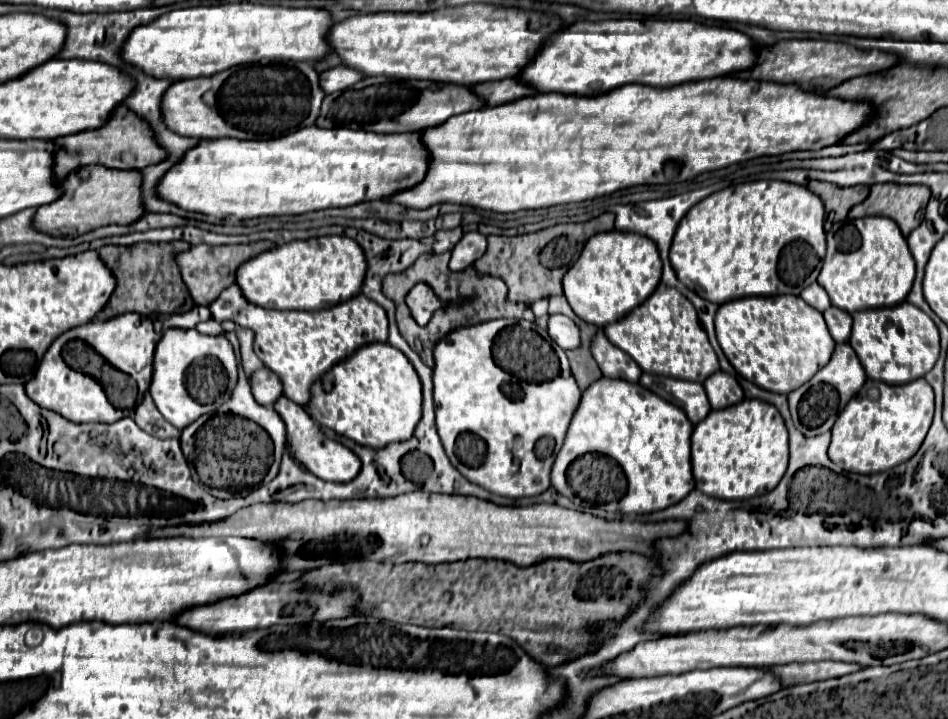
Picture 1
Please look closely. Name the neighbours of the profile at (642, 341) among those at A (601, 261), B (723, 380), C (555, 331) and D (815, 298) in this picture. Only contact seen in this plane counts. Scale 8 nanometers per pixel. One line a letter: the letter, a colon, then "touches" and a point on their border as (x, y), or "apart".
A: touches (633, 307)
B: touches (710, 374)
C: apart
D: apart

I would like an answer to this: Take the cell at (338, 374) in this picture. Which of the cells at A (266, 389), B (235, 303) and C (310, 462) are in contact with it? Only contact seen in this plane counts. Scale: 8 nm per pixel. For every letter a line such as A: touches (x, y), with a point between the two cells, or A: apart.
A: apart
B: touches (338, 362)
C: touches (311, 417)

